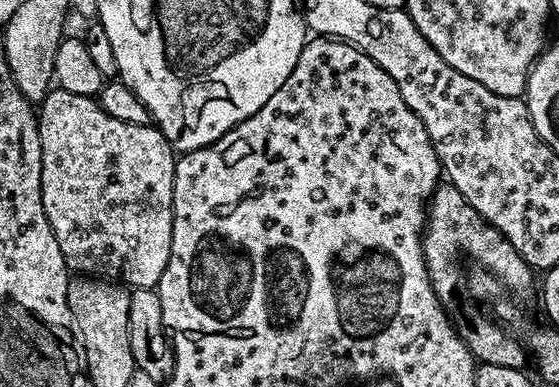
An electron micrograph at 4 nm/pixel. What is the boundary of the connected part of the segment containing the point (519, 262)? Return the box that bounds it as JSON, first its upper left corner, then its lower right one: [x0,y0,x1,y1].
[423,185,536,368]

